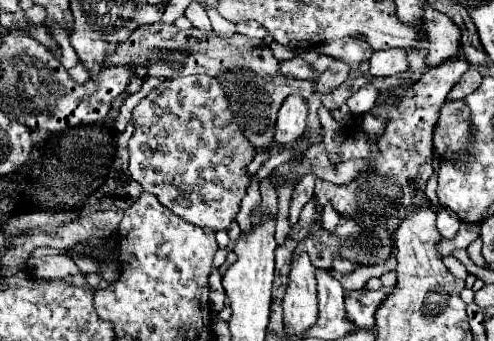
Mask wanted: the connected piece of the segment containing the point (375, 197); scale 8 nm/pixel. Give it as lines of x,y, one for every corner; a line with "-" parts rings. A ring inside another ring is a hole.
460,45
460,53
456,57
452,57
450,61
438,67
428,69
416,85
406,89
406,95
398,103
398,109
390,115
386,133
382,137
378,137
376,141
368,141
366,135
358,131
358,127
352,127
346,143
340,147
342,161
364,157
372,163
374,173
360,175
350,185
342,185
342,187
328,181
316,181
314,195
318,199
318,209
322,209
330,199
334,209
340,215
352,217
362,225
386,227
394,235
398,229
398,223
412,209
412,205
426,201
424,187
428,177
432,175
432,155
434,155
432,135
436,127
436,117
440,115
440,107
446,103
450,89
462,79
462,75
468,69
470,69
470,63
466,61
464,47
-
410,179
416,179
418,195
414,195

